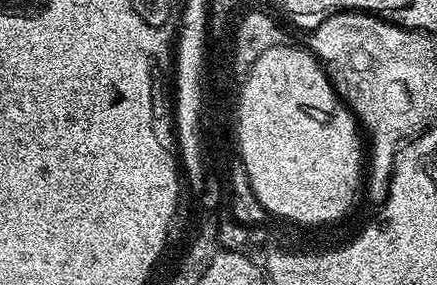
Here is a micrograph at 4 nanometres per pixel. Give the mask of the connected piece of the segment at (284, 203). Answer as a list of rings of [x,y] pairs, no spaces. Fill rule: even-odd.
[[[288,44],[279,45],[277,48],[267,50],[267,54],[259,54],[257,61],[249,65],[249,72],[235,101],[237,147],[240,149],[245,173],[249,176],[251,190],[270,217],[280,218],[282,221],[292,222],[298,226],[329,224],[332,220],[339,219],[352,206],[353,199],[359,196],[359,189],[363,184],[363,136],[353,113],[341,103],[341,97],[337,95],[332,80],[326,76],[325,69],[321,67],[317,57],[304,47],[301,47],[302,49],[295,47]]]

